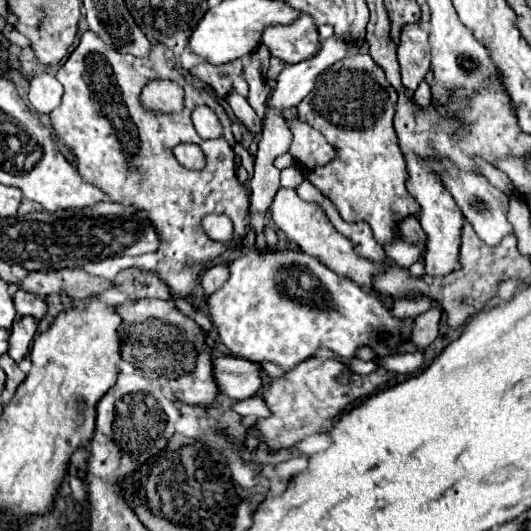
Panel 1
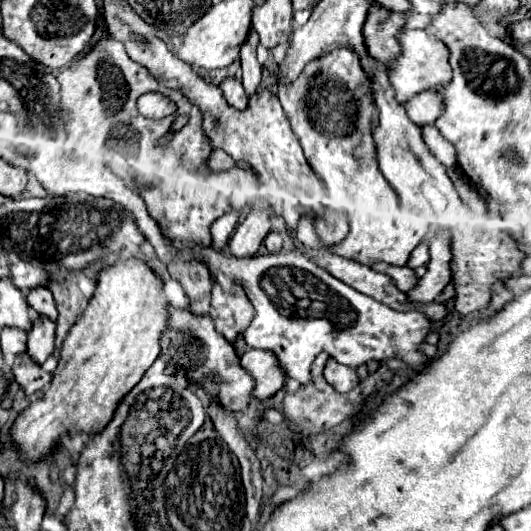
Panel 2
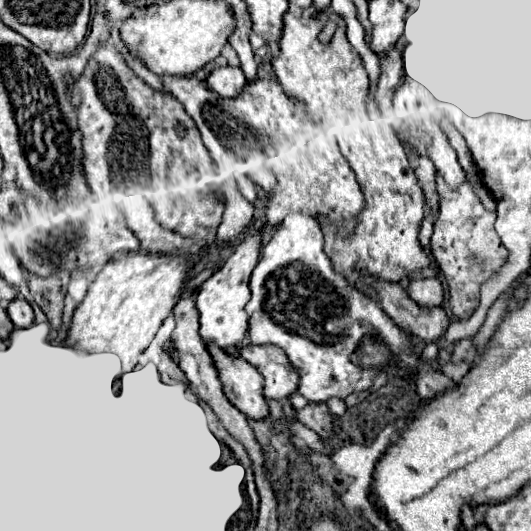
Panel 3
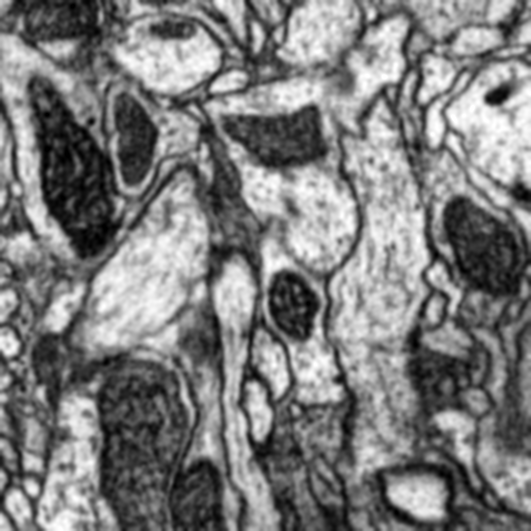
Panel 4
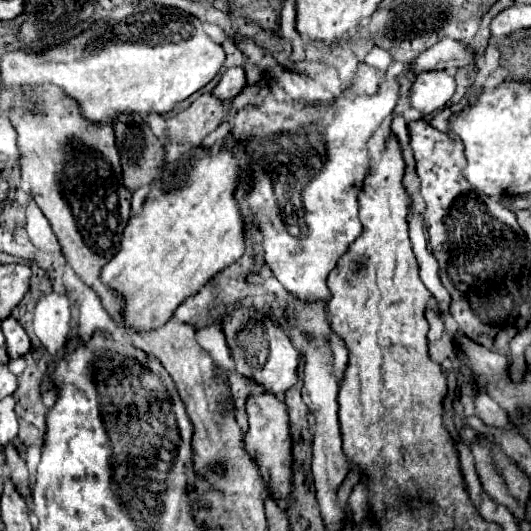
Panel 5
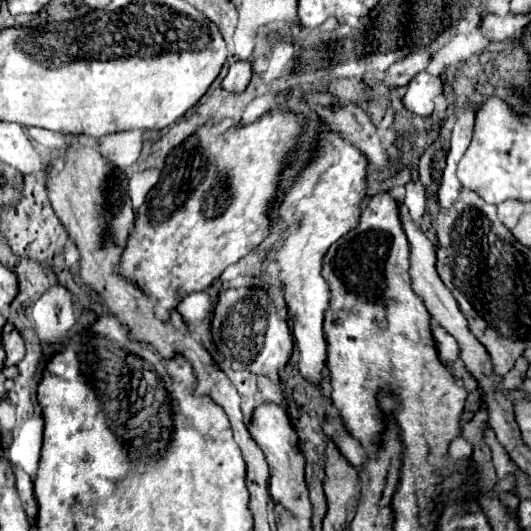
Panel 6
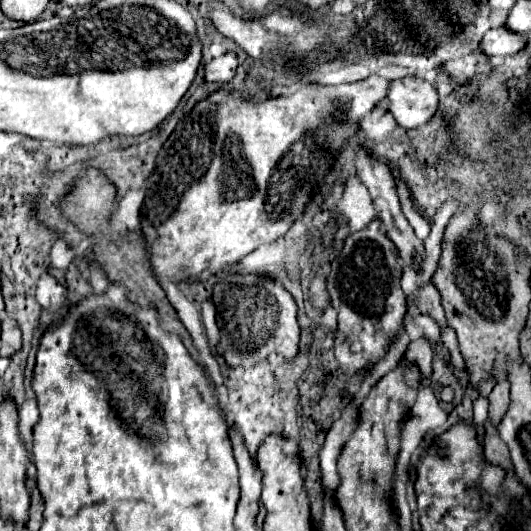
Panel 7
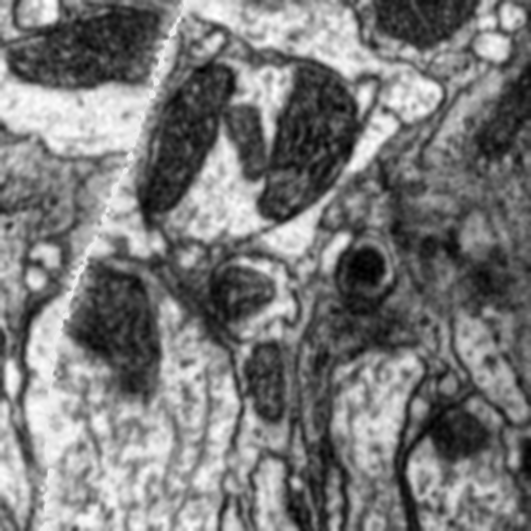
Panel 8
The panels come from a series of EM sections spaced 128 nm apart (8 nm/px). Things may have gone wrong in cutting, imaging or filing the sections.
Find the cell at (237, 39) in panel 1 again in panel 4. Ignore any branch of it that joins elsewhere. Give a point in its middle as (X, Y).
(171, 57)

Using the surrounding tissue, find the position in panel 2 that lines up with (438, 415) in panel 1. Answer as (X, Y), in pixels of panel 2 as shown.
(448, 401)

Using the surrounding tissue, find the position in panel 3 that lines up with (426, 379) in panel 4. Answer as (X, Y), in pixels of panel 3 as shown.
(426, 380)

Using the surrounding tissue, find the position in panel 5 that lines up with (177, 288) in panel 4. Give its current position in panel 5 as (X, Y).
(163, 305)

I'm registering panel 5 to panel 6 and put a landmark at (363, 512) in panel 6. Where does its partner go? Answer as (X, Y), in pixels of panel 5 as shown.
(353, 507)

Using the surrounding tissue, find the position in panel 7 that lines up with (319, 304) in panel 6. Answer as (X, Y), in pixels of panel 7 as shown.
(327, 317)

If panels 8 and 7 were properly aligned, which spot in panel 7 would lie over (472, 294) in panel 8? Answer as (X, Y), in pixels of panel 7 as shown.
(470, 303)

